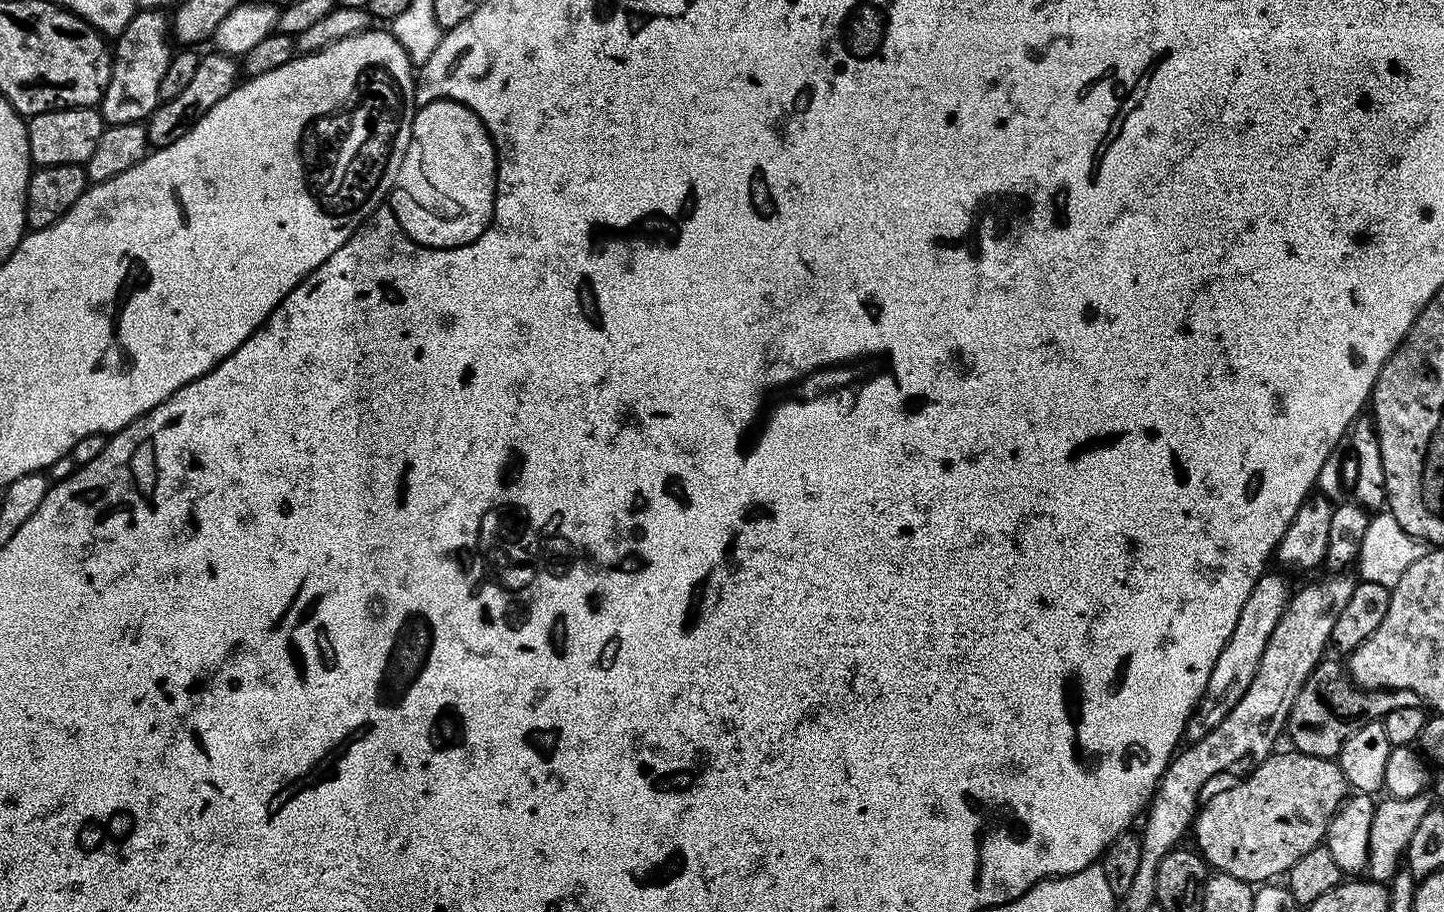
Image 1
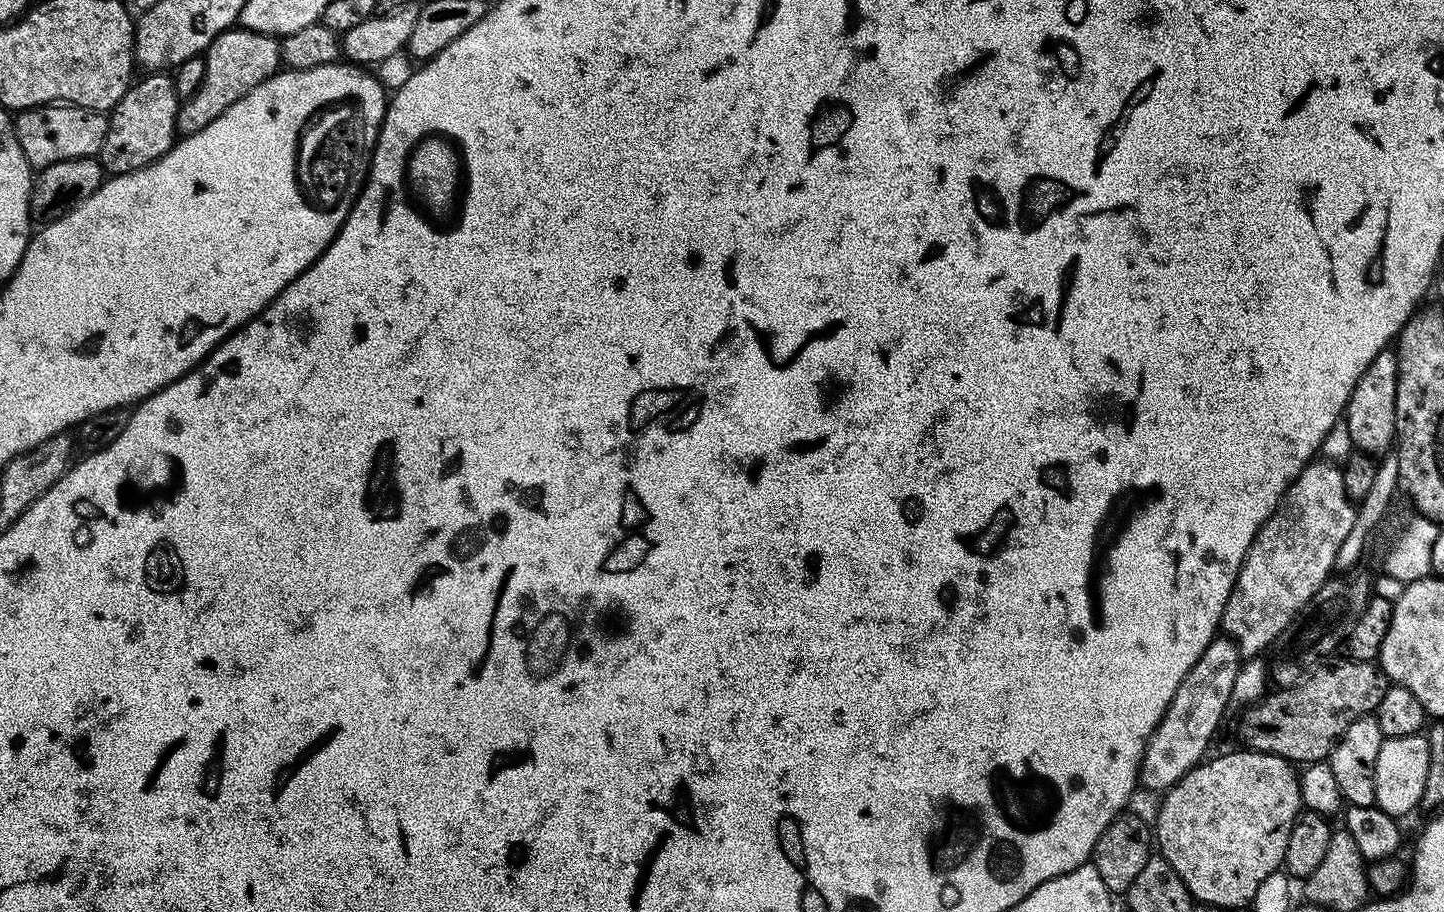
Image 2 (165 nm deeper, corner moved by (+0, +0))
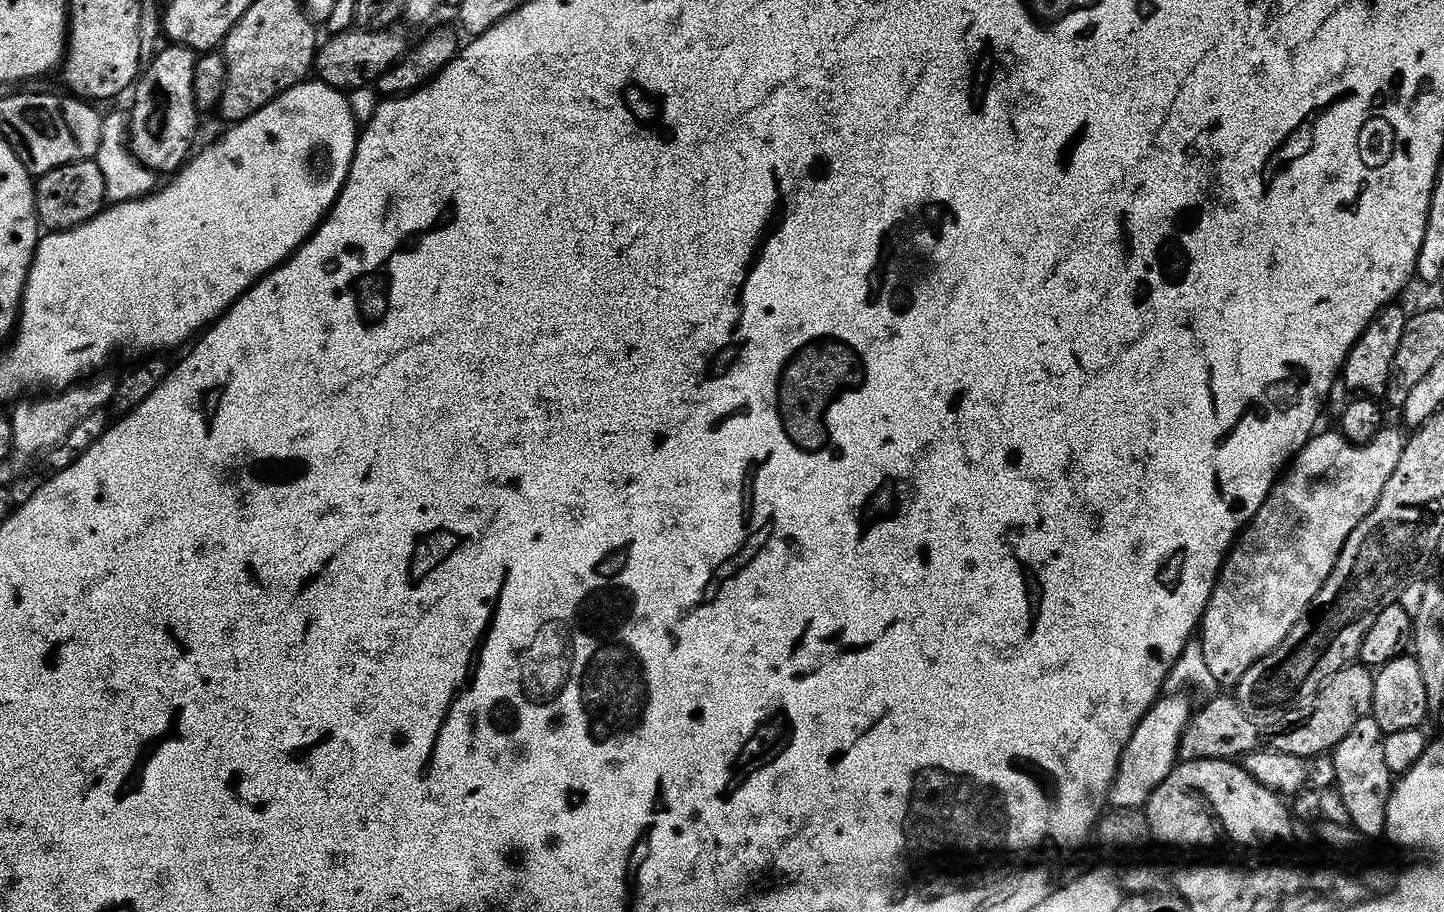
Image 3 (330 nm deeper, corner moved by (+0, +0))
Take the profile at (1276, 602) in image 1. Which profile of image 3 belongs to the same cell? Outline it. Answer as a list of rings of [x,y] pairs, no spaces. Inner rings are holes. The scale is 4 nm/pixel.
[[[1167,694],[1161,695],[1152,703],[1152,706],[1146,710],[1146,714],[1138,722],[1138,726],[1134,730],[1134,734],[1130,736],[1130,742],[1126,744],[1120,755],[1120,761],[1116,767],[1116,773],[1112,779],[1112,785],[1108,791],[1107,803],[1112,808],[1134,808],[1143,809],[1148,803],[1150,794],[1158,786],[1158,782],[1162,782],[1162,778],[1166,778],[1166,774],[1170,774],[1170,770],[1175,768],[1180,755],[1180,739],[1182,738],[1188,720],[1194,713],[1194,704],[1187,700],[1184,694]]]

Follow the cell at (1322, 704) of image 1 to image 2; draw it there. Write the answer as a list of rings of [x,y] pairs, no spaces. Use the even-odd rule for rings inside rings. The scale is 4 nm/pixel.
[[[1339,659],[1321,663],[1307,673],[1299,684],[1273,691],[1255,704],[1247,705],[1240,716],[1240,740],[1244,743],[1241,745],[1254,752],[1280,756],[1296,766],[1327,761],[1342,734],[1346,734],[1350,722],[1375,713],[1378,702],[1382,702],[1382,694],[1386,694],[1390,687],[1388,675],[1380,669],[1379,663],[1371,660]]]

